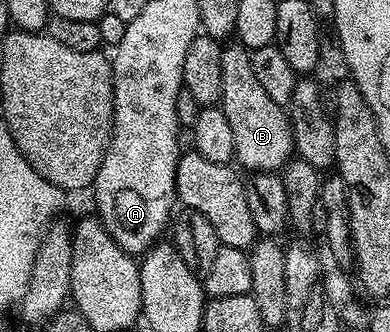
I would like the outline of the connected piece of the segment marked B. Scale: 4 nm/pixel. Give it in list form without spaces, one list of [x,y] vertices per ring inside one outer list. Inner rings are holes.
[[[239,43],[228,44],[220,50],[222,95],[219,108],[224,110],[226,119],[230,119],[230,127],[234,131],[235,164],[241,170],[248,169],[252,173],[275,173],[283,170],[294,157],[292,125],[288,121],[285,106],[274,103],[274,99],[270,99],[270,95],[266,95],[266,91],[258,83],[254,70],[250,68],[249,50]]]

